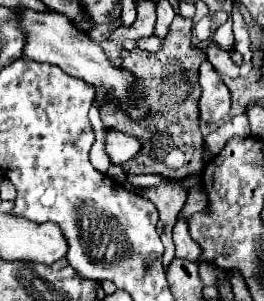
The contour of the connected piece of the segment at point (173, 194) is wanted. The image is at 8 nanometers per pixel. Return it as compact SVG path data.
M163 184L159 188L147 188L147 192L141 192L143 198L151 200L157 210L159 210L159 220L163 222L163 234L161 234L161 241L164 245L165 251L163 254L163 266L167 266L175 258L175 245L172 239L172 229L177 222L177 214L185 204L187 198L187 188L179 186L179 184Z

